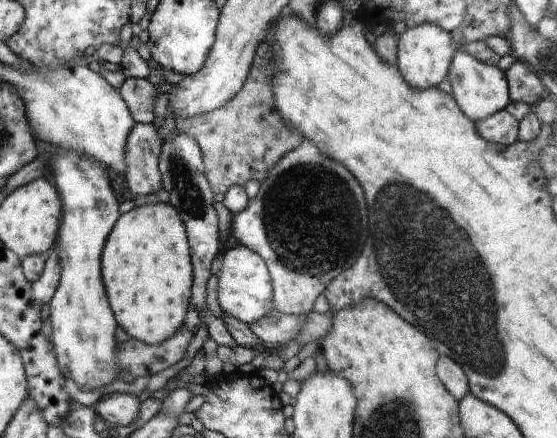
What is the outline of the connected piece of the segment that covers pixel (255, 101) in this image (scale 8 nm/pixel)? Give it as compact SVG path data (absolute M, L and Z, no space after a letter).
M261 42L257 46L243 87L221 109L212 114L195 116L191 120L175 119L176 128L193 138L202 150L205 174L215 195L226 195L235 184L244 187L249 180L259 183L266 180L271 168L287 152L298 148L303 140L299 132L286 128L286 121L275 104L273 80L276 57L273 48L270 42Z

